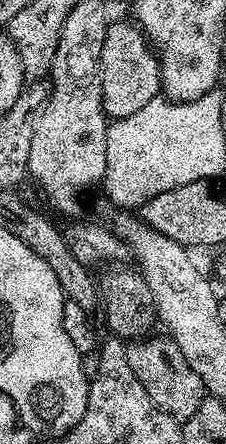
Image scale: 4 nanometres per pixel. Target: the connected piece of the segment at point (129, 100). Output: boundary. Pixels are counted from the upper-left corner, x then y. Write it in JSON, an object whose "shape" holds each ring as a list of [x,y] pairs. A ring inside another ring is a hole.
{"shape":[[[112,20],[111,26],[107,28],[107,44],[103,46],[103,112],[111,119],[133,115],[133,111],[141,111],[145,103],[156,100],[162,87],[161,61],[146,34],[134,20]]]}

